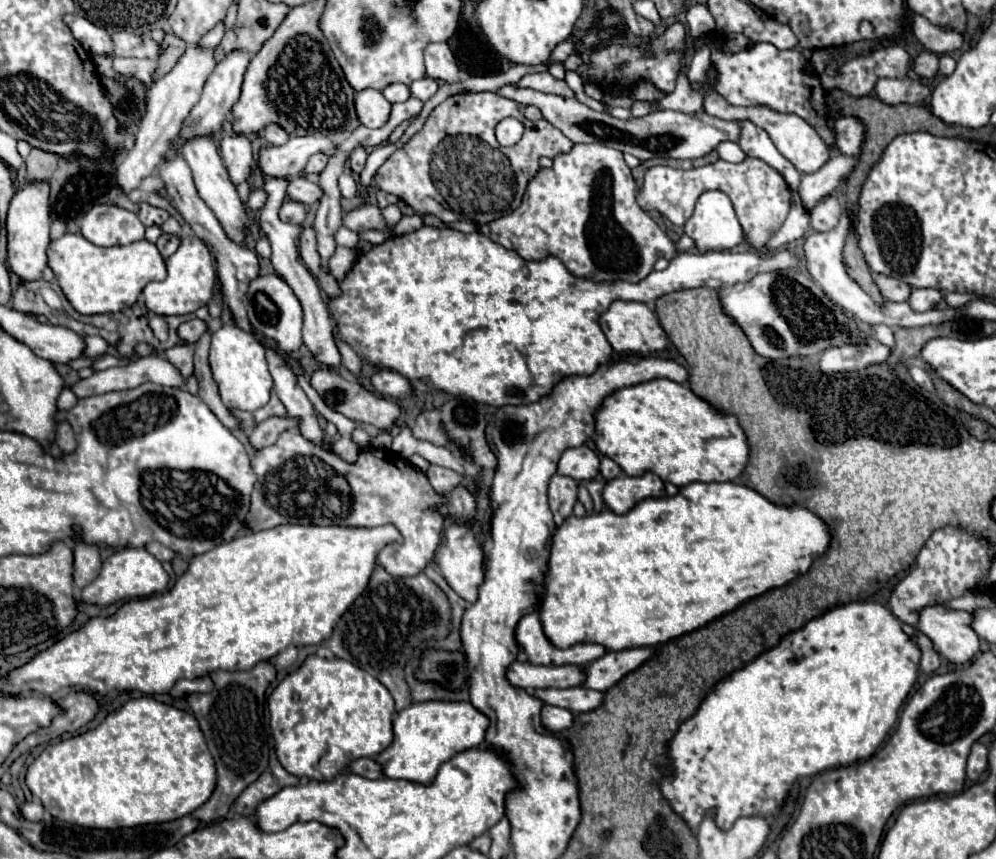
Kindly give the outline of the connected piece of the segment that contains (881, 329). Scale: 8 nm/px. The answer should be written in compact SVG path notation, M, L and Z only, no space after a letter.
M883 324L871 326L871 332L873 332L873 336L875 336L879 342L883 342L883 344L887 344L887 346L893 348L893 332L891 332L889 326L883 326Z

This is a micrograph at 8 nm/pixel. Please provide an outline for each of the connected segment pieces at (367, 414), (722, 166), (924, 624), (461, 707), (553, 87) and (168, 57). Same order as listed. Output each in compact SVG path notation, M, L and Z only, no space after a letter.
M329 368L327 370L315 370L311 374L311 386L319 392L319 396L333 410L345 414L347 418L351 418L351 420L355 420L359 424L371 424L371 426L375 426L379 430L389 430L397 422L397 418L401 414L399 404L395 400L377 396L375 392L367 390L365 386L361 386L357 380L345 380L341 374L337 374L335 370L329 370Z
M745 158L739 164L717 160L715 164L691 168L687 172L671 166L653 166L645 172L645 184L637 194L637 202L643 210L657 210L669 218L671 224L683 226L693 214L693 204L697 202L699 194L705 190L721 190L731 198L735 214L755 248L763 246L769 236L781 228L791 210L791 190L785 178L757 158Z
M929 606L921 610L919 630L933 640L933 646L941 656L955 664L965 664L979 652L979 636L971 622L971 612Z
M413 702L411 706L401 710L393 720L395 740L375 760L383 766L387 778L403 778L427 784L435 778L439 766L451 756L467 748L481 746L485 742L487 726L489 718L483 712L475 710L471 702Z
M535 72L535 74L525 74L517 86L527 86L539 92L547 92L547 94L559 94L565 98L573 98L573 90L567 86L565 80L557 80L553 78L549 72Z
M169 32L163 38L163 74L173 70L173 66L179 62L183 52L185 52L185 42Z

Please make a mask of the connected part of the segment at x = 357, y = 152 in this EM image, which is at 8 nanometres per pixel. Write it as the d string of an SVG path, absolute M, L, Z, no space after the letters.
M357 146L353 152L351 152L351 168L353 172L361 172L363 166L365 166L365 160L367 160L367 150L363 150L363 146Z

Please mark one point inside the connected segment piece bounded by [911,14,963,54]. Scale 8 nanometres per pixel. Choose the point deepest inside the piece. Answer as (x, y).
(939, 41)

